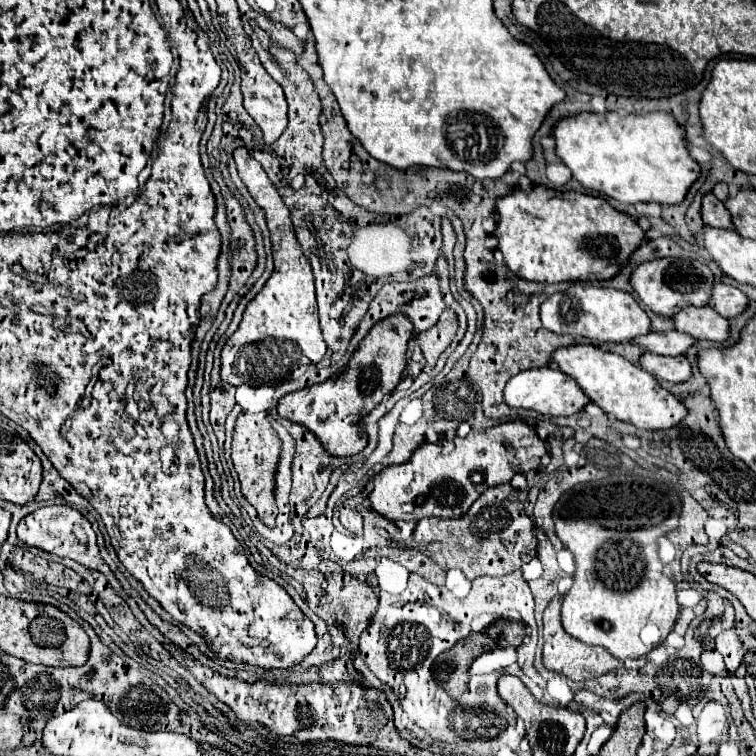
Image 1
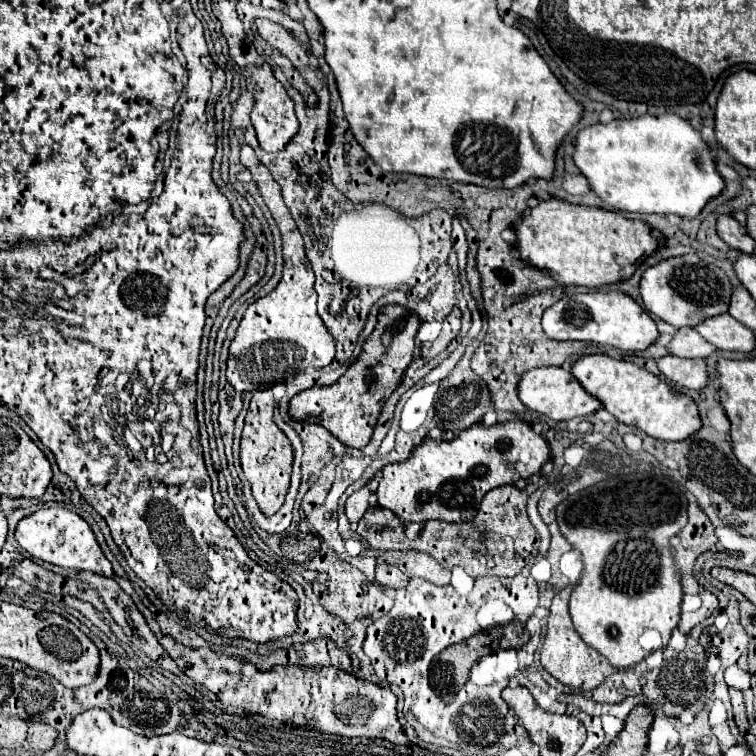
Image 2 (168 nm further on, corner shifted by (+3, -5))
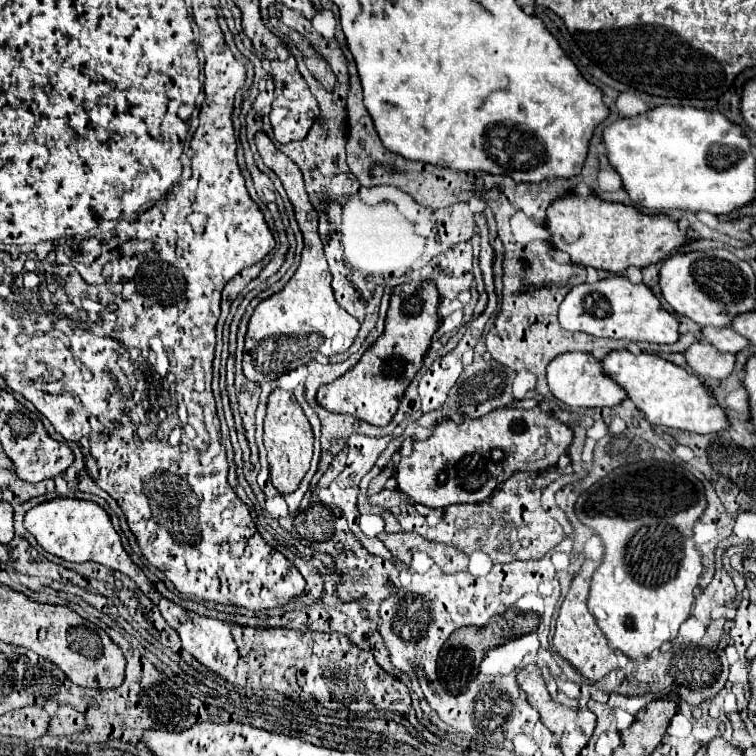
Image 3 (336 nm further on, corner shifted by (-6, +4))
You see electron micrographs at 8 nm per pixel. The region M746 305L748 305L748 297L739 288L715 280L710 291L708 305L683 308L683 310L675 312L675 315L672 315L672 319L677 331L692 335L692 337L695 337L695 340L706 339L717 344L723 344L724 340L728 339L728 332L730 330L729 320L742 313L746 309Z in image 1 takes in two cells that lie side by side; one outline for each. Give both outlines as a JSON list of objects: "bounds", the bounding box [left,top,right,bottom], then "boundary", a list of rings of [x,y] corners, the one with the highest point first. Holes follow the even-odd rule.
[{"bounds":[708,280,748,320],"boundary":[[[715,280],[710,291],[710,299],[708,299],[708,306],[711,309],[714,309],[721,317],[731,320],[742,313],[746,305],[748,305],[748,297],[739,288]]]},{"bounds":[672,305,729,344],"boundary":[[[708,305],[703,307],[686,307],[672,315],[675,329],[681,333],[692,335],[695,340],[707,340],[723,344],[728,339],[729,320]]]}]

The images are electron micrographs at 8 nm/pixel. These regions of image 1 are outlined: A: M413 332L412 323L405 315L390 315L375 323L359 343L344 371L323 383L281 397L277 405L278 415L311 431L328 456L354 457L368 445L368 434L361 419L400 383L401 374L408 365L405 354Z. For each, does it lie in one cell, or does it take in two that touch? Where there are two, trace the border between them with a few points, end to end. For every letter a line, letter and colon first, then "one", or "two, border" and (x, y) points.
A: one

